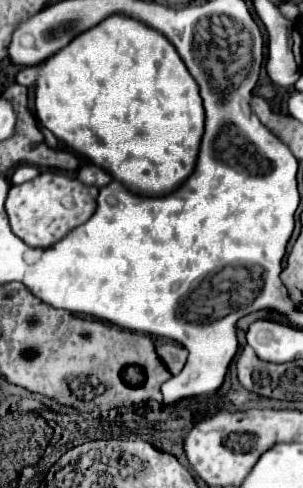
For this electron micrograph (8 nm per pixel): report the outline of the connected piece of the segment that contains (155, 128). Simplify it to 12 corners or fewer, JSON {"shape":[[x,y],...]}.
{"shape":[[106,18],[16,82],[42,126],[166,196],[200,90],[160,32]]}

